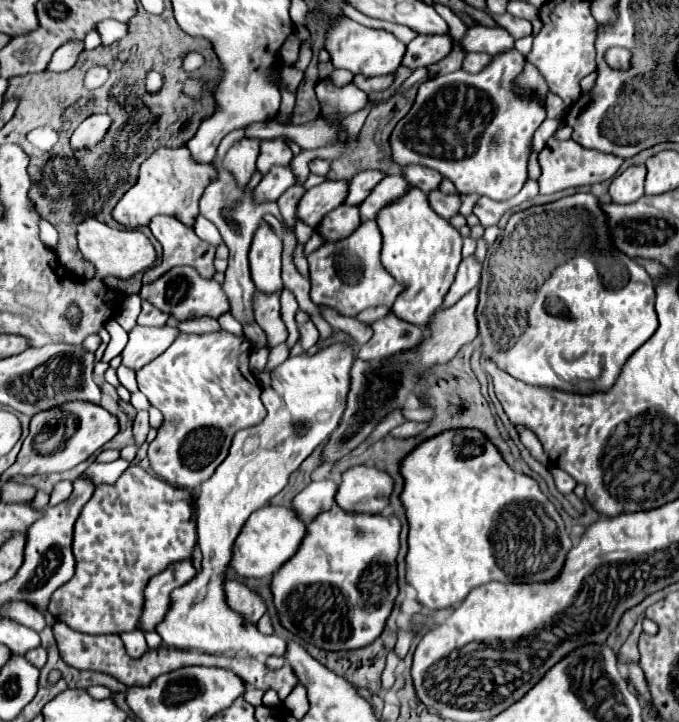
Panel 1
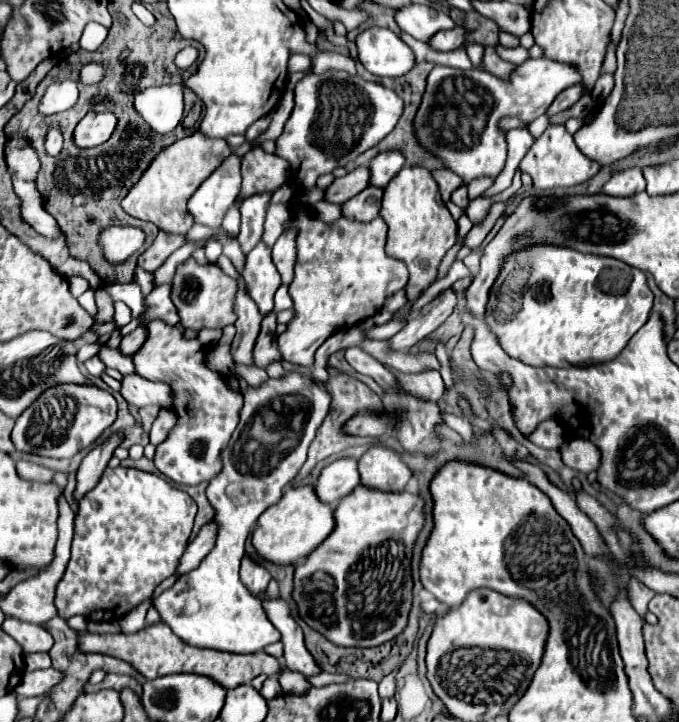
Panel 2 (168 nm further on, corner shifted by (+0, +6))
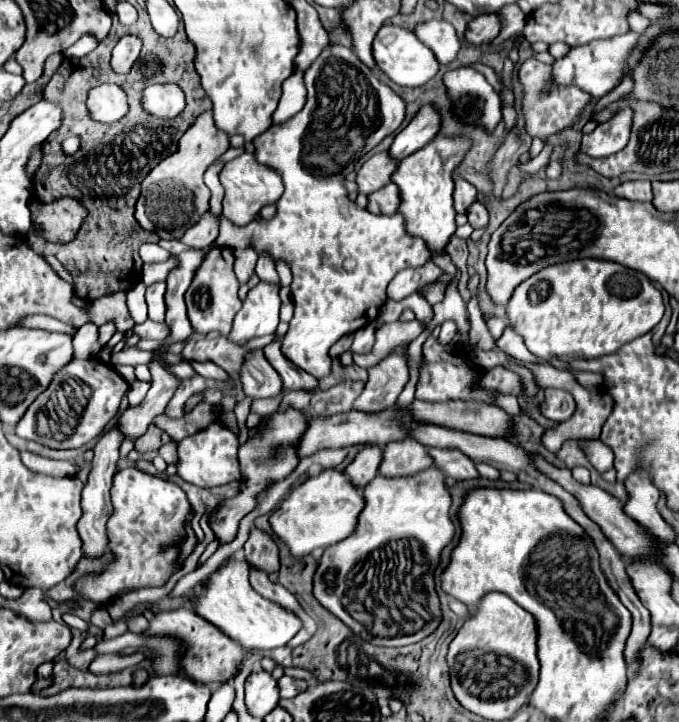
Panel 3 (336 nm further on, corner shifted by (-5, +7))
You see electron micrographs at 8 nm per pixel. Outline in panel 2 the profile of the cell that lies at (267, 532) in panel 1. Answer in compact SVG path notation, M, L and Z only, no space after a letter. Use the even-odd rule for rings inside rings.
M292 486L282 494L276 506L270 506L256 522L252 544L256 552L274 564L296 564L318 548L332 534L334 508L316 496L314 486Z

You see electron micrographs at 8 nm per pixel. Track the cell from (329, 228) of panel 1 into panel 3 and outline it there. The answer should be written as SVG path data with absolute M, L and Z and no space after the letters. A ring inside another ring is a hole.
M389 183L369 195L367 209L375 215L393 215L397 213L397 207L399 207L399 189L395 183Z

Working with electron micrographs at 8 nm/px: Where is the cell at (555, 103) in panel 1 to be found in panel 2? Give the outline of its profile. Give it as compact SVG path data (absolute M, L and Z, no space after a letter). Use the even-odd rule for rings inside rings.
M544 114L544 116L536 118L536 120L528 126L528 132L530 132L534 138L540 138L540 134L542 134L546 128L548 128L548 116Z

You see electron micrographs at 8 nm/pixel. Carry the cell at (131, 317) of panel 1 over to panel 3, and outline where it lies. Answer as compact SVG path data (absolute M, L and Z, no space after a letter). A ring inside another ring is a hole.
M139 283L137 287L127 291L127 309L135 323L143 323L147 319L147 305L145 305L145 285Z

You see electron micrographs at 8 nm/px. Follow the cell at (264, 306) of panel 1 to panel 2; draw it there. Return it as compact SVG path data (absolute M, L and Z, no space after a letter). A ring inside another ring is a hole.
M268 314L262 320L262 330L260 330L260 336L254 346L254 364L260 368L266 368L272 362L282 362L282 356L276 346L274 330L276 330L276 316Z

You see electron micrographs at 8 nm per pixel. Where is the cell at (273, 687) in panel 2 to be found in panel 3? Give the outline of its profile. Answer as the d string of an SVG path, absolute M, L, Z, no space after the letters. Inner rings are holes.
M283 675L283 677L277 681L277 687L279 687L281 699L291 699L291 697L295 697L297 693L301 693L303 689L307 689L307 683L301 681L301 679L293 679L293 677L289 677L289 675Z

